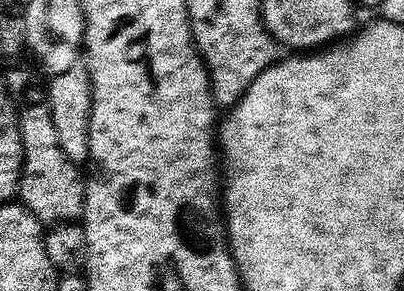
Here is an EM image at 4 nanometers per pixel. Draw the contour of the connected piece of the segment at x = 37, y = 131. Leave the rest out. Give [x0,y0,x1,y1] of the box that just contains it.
[17,105,86,224]

